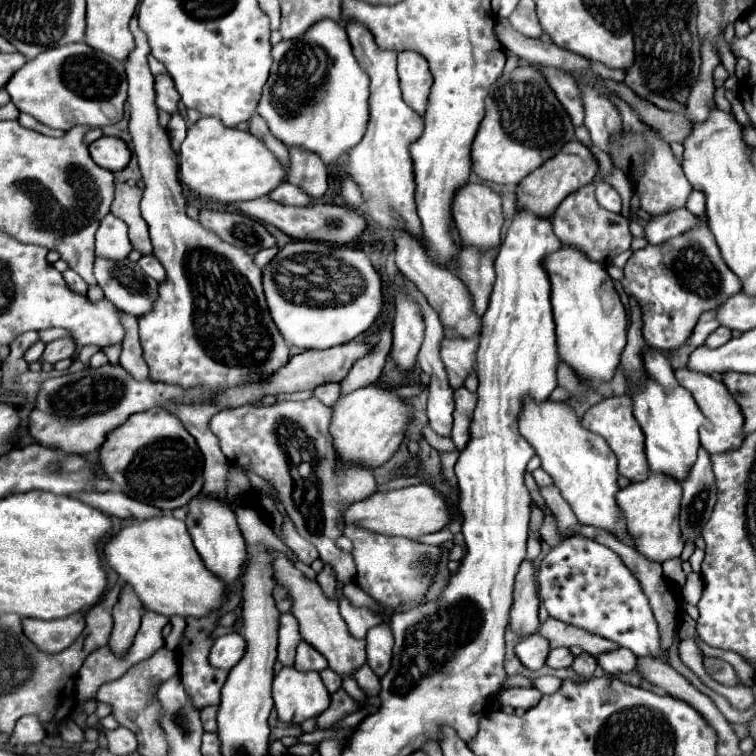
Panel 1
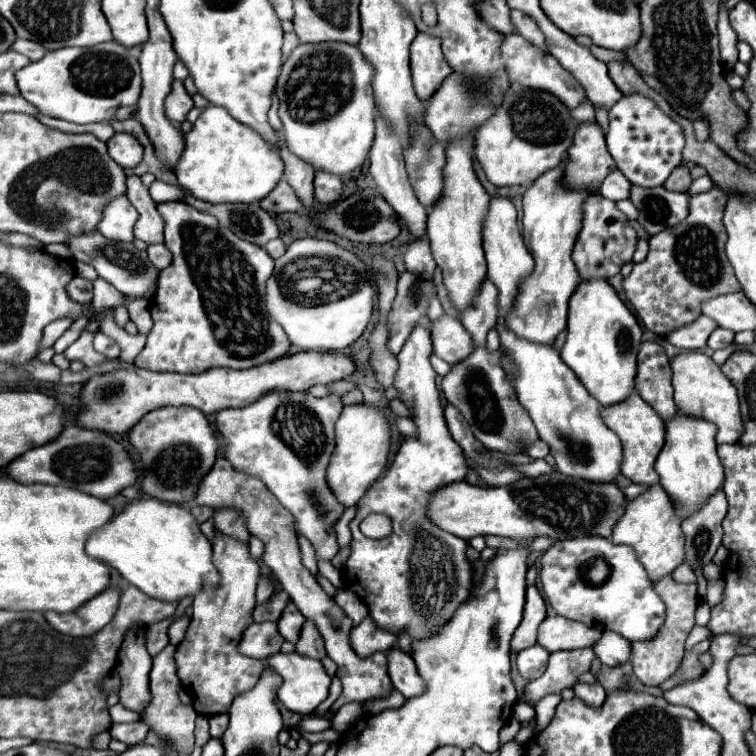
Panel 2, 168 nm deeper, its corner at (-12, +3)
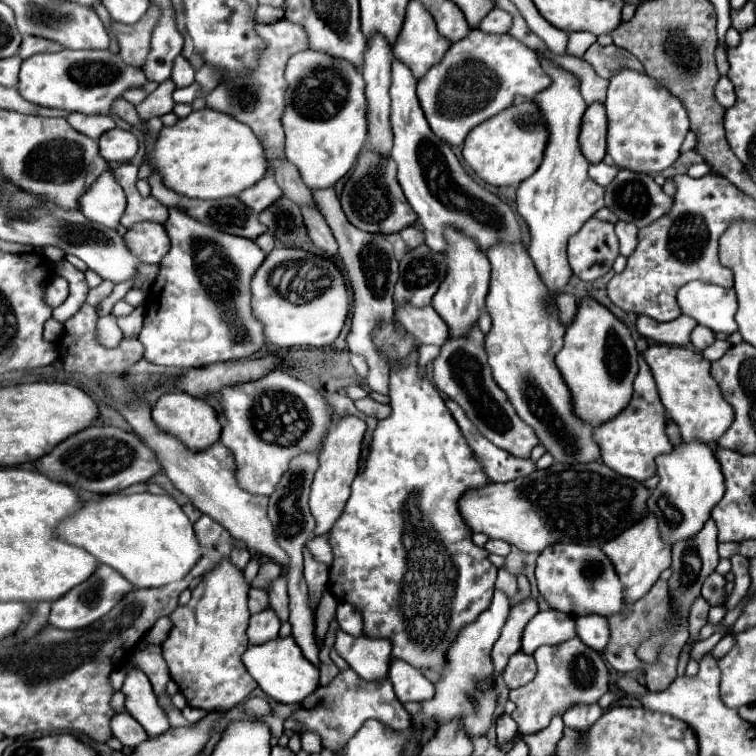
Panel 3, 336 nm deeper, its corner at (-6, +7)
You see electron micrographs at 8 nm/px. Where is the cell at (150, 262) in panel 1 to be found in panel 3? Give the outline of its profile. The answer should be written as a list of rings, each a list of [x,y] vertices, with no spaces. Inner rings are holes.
[[[154,223],[134,225],[134,229],[130,229],[124,235],[124,241],[126,245],[130,245],[130,251],[140,257],[142,263],[150,265],[158,265],[160,259],[170,249],[170,239],[166,237],[166,229]]]

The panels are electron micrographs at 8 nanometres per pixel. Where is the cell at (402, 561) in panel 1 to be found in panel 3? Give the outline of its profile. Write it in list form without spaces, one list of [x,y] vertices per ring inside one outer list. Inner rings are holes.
[[[410,353],[406,357],[406,361],[398,363],[394,369],[390,369],[390,407],[392,407],[392,415],[388,419],[378,421],[378,427],[372,435],[372,445],[370,445],[370,455],[366,459],[366,467],[362,471],[362,475],[356,475],[354,483],[352,483],[352,497],[346,503],[344,513],[340,515],[340,519],[334,523],[332,531],[330,531],[330,545],[334,551],[334,563],[330,567],[330,593],[338,599],[338,601],[348,601],[354,607],[360,609],[362,617],[364,617],[364,633],[370,637],[386,637],[392,641],[392,657],[402,659],[418,669],[428,667],[428,669],[442,669],[444,665],[444,653],[446,647],[450,647],[450,641],[454,641],[454,637],[458,635],[458,629],[470,621],[474,621],[478,617],[478,613],[482,613],[488,605],[490,605],[490,597],[494,593],[494,583],[496,583],[496,573],[498,569],[486,559],[488,551],[482,547],[476,547],[472,543],[472,531],[464,525],[460,513],[458,513],[458,499],[464,495],[464,491],[474,489],[474,487],[482,487],[482,483],[488,483],[486,473],[482,473],[482,467],[478,465],[478,461],[474,461],[474,455],[470,453],[466,439],[462,437],[454,417],[450,415],[448,407],[444,405],[444,399],[440,397],[440,393],[434,389],[434,385],[430,383],[430,379],[420,377],[418,371],[418,353]]]

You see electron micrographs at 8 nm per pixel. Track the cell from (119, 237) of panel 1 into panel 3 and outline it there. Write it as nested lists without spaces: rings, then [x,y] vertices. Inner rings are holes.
[[[106,171],[80,199],[80,211],[110,229],[120,225],[120,219],[126,211],[126,195],[122,187],[114,181],[112,173]]]

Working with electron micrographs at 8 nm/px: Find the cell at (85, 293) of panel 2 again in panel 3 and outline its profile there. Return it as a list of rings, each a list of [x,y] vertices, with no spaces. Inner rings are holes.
[[[54,277],[52,283],[50,283],[48,289],[46,289],[46,303],[48,303],[50,307],[58,307],[60,303],[66,301],[68,293],[70,293],[70,291],[68,291],[68,281],[62,279],[62,277]]]

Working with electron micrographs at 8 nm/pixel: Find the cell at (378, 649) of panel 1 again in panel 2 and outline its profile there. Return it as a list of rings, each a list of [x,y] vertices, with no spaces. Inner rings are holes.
[[[394,647],[386,653],[386,657],[388,657],[388,675],[394,687],[404,697],[418,697],[420,693],[424,693],[424,679],[416,673],[416,665],[410,655]]]

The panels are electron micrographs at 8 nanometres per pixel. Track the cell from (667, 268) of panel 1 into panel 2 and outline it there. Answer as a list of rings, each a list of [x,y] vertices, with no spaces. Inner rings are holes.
[[[716,185],[708,193],[692,195],[688,217],[680,221],[680,225],[650,237],[648,257],[636,263],[632,273],[624,279],[622,287],[626,299],[648,331],[664,337],[680,325],[698,319],[702,301],[714,295],[740,291],[740,283],[724,251],[726,229],[722,225],[722,215],[726,203],[728,195]]]

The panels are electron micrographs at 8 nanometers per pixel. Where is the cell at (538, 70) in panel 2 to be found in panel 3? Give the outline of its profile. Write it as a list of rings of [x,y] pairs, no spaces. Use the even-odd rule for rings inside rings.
[[[472,29],[468,37],[464,37],[458,43],[452,43],[446,51],[444,59],[434,65],[420,81],[418,81],[418,99],[420,107],[426,115],[426,121],[436,137],[450,145],[462,145],[470,129],[480,125],[482,121],[490,119],[492,115],[500,113],[502,109],[510,107],[514,101],[514,95],[522,97],[536,97],[540,91],[550,87],[550,77],[540,65],[540,57],[536,51],[526,47],[522,41],[518,41],[512,35],[496,35],[496,33],[484,33],[480,29]]]

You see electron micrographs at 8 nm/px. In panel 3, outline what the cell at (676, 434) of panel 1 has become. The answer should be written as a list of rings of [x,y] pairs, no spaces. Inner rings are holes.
[[[692,439],[690,443],[682,441],[680,445],[674,445],[670,453],[658,455],[656,467],[660,483],[648,497],[648,509],[658,519],[662,539],[674,543],[698,533],[710,517],[712,507],[724,495],[724,475],[712,449],[698,439]]]

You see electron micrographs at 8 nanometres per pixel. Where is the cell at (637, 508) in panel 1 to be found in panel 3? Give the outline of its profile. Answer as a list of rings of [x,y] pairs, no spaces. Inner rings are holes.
[[[646,513],[638,523],[630,525],[626,531],[622,531],[618,537],[610,539],[608,543],[602,545],[602,551],[612,557],[620,581],[624,583],[624,593],[626,593],[626,601],[634,603],[640,597],[644,597],[644,593],[650,591],[650,587],[658,581],[660,573],[664,569],[670,567],[672,563],[672,545],[662,541],[660,537],[660,529],[658,529],[658,521],[654,517],[654,513]]]

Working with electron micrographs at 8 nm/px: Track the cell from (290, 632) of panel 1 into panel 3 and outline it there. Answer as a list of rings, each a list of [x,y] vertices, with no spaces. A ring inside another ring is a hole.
[[[280,575],[278,579],[272,581],[268,595],[270,595],[270,609],[276,611],[276,615],[282,623],[288,621],[288,593],[286,593],[286,577],[284,575]]]

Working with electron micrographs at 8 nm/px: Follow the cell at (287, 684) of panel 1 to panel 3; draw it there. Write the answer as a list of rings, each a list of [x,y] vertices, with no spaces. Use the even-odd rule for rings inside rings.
[[[292,637],[274,639],[270,643],[248,647],[242,657],[248,673],[256,679],[260,689],[278,703],[302,703],[318,687],[318,669],[302,655],[300,647]]]

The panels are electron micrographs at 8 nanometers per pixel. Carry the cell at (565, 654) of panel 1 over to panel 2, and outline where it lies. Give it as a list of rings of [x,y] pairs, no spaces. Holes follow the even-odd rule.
[[[592,649],[552,653],[544,675],[524,687],[524,701],[534,707],[542,697],[550,693],[562,693],[564,689],[572,689],[578,683],[580,675],[590,671],[594,657],[596,655]]]

